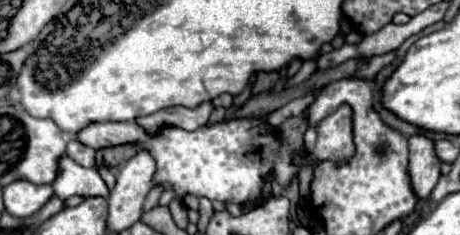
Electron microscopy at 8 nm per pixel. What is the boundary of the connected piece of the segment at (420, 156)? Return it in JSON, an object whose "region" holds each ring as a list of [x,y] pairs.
{"region":[[[424,133],[414,134],[410,144],[410,180],[418,198],[426,198],[441,176],[442,162],[436,156],[435,142]]]}

